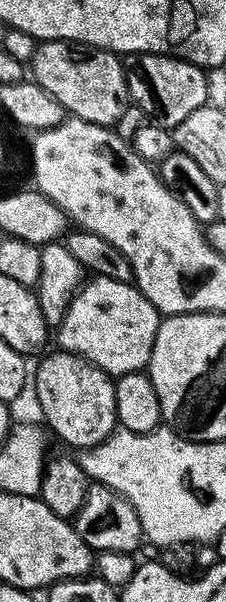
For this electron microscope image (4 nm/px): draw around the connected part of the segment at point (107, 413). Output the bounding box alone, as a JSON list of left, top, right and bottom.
[31,353,118,452]

